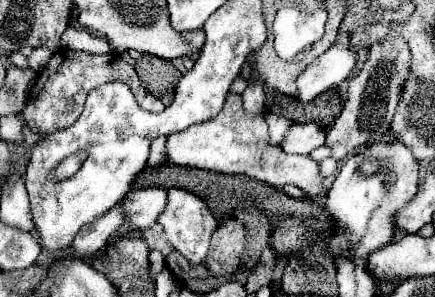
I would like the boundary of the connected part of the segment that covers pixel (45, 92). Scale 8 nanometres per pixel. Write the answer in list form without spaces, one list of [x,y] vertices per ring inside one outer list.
[[[60,49],[60,51],[56,51],[56,53],[52,55],[52,59],[48,61],[48,65],[38,73],[36,83],[34,83],[32,91],[30,91],[30,99],[28,99],[26,107],[24,107],[24,119],[26,119],[28,127],[30,127],[32,133],[36,133],[36,135],[44,135],[44,133],[52,133],[52,131],[66,129],[66,127],[74,125],[76,119],[80,117],[82,109],[84,109],[84,101],[86,101],[88,93],[90,93],[92,89],[96,89],[96,87],[108,83],[108,81],[122,81],[122,83],[126,83],[126,85],[132,89],[132,93],[134,93],[134,97],[136,97],[136,103],[138,103],[142,109],[152,111],[152,113],[160,113],[160,111],[164,111],[164,103],[162,103],[160,99],[156,99],[154,95],[150,95],[150,93],[142,87],[138,75],[136,75],[136,71],[134,71],[134,67],[132,67],[128,61],[124,61],[120,53],[94,55],[94,53],[86,53],[86,51]]]

